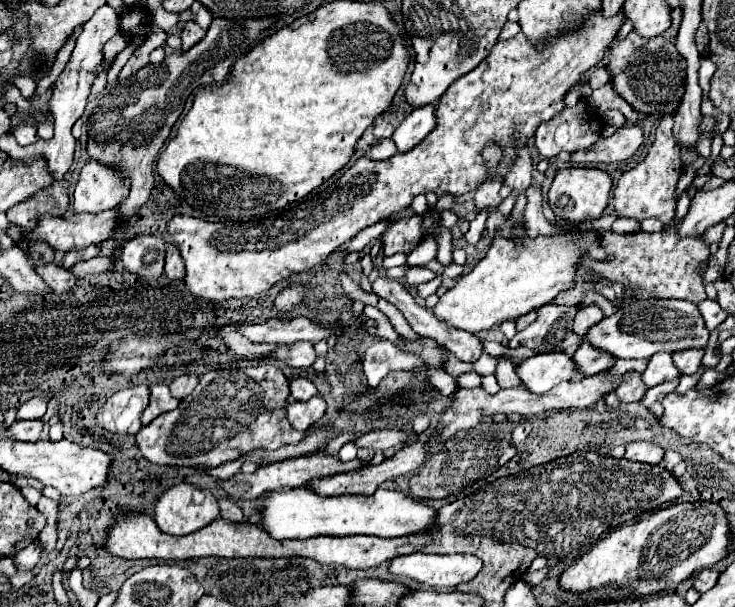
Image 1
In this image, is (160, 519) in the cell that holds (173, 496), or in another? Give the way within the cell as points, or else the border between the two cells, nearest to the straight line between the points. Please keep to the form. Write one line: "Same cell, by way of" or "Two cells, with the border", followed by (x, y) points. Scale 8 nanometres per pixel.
Same cell, by way of (165, 506)

